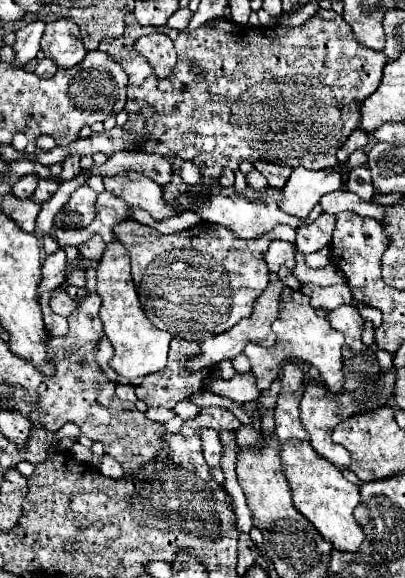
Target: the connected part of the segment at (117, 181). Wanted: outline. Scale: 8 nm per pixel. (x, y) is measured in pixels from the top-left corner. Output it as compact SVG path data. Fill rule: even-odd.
M129 172L105 177L104 187L114 196L123 198L127 206L137 206L149 212L155 220L163 220L175 214L173 202L165 202L161 186L151 182L147 176Z

